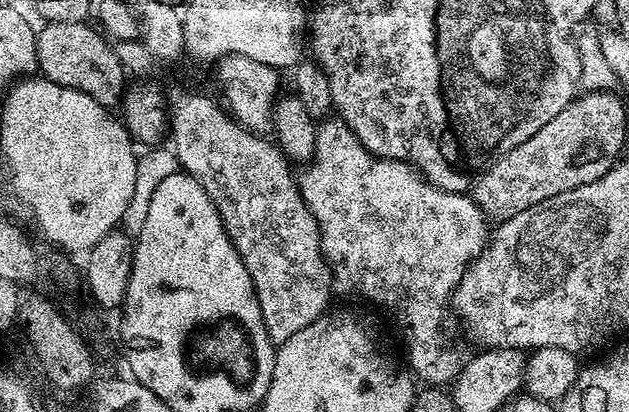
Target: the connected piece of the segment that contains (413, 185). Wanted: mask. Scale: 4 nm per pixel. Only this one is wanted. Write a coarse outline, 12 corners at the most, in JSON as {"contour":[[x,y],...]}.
{"contour":[[316,126],[301,197],[333,289],[393,316],[418,382],[491,225],[465,193]]}

